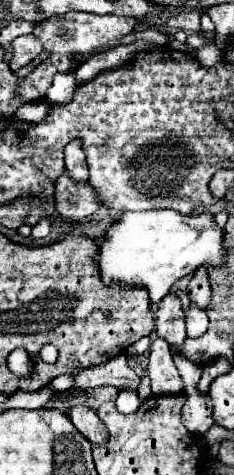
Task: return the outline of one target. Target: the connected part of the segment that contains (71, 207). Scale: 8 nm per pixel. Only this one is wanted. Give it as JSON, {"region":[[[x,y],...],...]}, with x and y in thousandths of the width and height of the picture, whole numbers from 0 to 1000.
{"region":[[[291,358],[256,366],[239,379],[239,404],[231,404],[248,451],[291,467],[333,467],[359,455],[402,451],[436,429],[410,417],[410,404],[385,383],[325,383],[291,371]]]}

